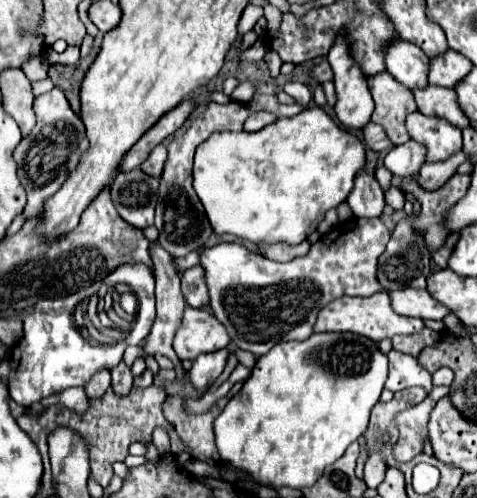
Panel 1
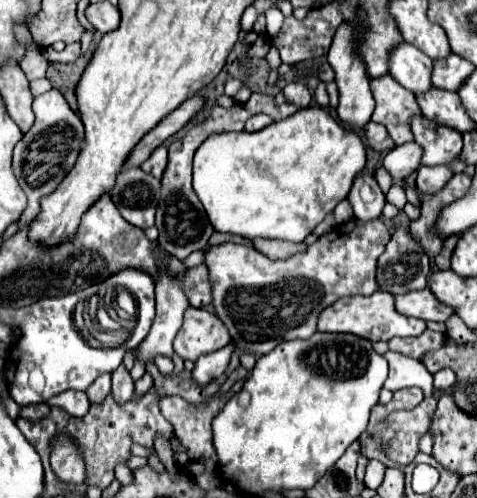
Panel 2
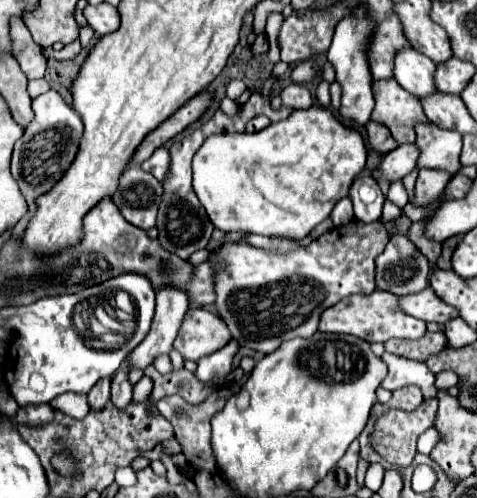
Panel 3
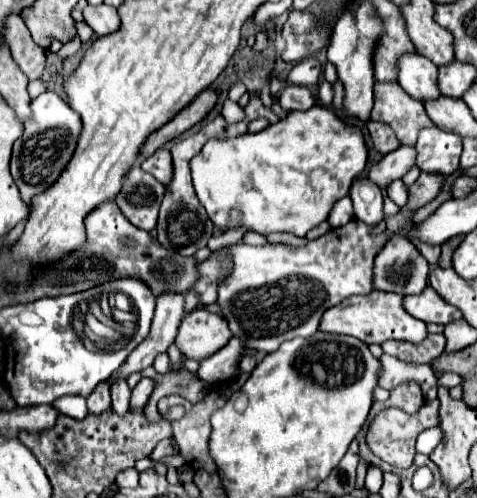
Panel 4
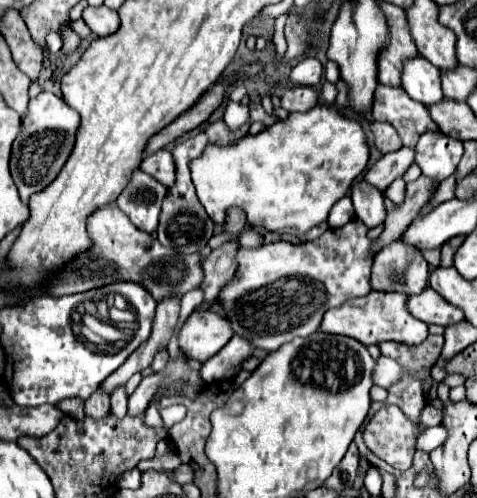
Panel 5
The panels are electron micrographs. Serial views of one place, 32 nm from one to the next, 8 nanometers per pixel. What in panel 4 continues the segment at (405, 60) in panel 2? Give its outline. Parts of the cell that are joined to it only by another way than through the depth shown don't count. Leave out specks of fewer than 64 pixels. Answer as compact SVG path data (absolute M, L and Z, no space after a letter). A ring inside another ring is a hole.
M404 54L398 62L398 84L416 100L428 102L440 98L436 84L438 66L420 54Z

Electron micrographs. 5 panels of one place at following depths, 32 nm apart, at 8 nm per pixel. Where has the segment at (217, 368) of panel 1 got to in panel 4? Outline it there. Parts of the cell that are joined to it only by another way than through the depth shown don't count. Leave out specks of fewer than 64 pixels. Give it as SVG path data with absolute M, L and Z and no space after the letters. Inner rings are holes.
M232 338L222 350L200 362L198 378L208 384L232 378L238 372L238 362L246 354L246 350L248 348L244 348L244 342Z

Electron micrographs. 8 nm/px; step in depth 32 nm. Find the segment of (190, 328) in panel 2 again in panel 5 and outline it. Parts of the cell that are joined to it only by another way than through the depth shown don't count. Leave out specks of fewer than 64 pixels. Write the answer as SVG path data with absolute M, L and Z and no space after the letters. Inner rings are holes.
M212 310L192 312L180 332L180 348L184 348L188 358L206 362L218 354L232 336L234 332L228 318Z

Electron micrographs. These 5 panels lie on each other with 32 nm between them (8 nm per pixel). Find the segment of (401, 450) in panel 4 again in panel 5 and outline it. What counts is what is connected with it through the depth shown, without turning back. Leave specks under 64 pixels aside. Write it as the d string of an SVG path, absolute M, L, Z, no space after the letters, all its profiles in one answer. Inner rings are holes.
M439 398L428 402L428 406L424 408L422 416L420 416L420 424L424 426L437 426L441 424L443 418L443 403ZM384 406L366 424L364 442L376 456L386 460L392 468L404 472L412 466L416 428L418 426L412 424L400 408Z

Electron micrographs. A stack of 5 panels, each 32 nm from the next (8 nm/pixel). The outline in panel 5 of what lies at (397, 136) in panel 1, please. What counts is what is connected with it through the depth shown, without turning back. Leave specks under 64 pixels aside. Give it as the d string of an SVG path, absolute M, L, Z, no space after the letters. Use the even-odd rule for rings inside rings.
M378 84L376 88L372 116L378 122L392 124L404 146L408 148L414 148L420 134L424 134L426 130L438 130L424 104L412 100L402 88L392 88L384 84Z

